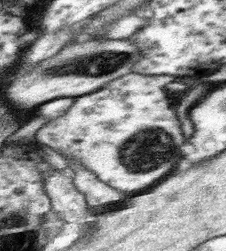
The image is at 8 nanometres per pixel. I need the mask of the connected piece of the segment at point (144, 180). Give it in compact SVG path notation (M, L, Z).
M128 73L128 75L118 77L116 81L112 81L108 85L104 84L104 89L100 89L100 93L87 93L84 97L74 98L71 107L64 115L60 115L55 120L45 123L42 127L38 128L38 131L35 133L36 144L50 147L50 149L53 149L67 160L66 171L62 173L61 177L66 175L68 173L67 170L70 169L68 161L75 161L75 163L79 163L85 169L90 170L90 173L93 173L98 180L109 185L111 188L124 191L124 193L140 193L140 189L148 189L150 185L156 185L162 178L172 174L180 158L184 157L182 149L188 141L188 129L184 129L184 117L180 117L180 105L176 105L176 97L172 97L172 93L168 93L168 83L172 79L174 77L168 77L168 75L162 75L162 77L144 77L144 75Z

